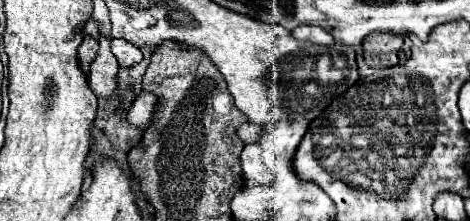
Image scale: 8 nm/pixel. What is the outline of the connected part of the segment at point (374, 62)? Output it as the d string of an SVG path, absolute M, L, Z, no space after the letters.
M370 34L362 48L364 48L364 62L370 68L390 68L396 66L398 50L402 48L402 36L394 34Z

